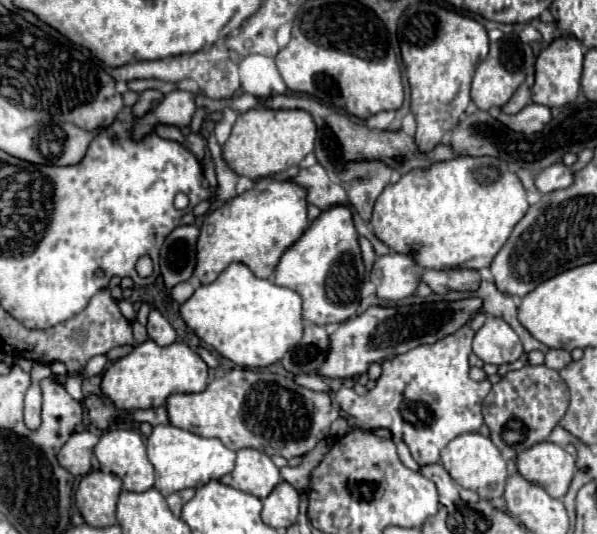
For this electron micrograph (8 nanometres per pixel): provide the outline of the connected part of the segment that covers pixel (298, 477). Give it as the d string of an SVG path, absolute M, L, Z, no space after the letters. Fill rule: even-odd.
M311 452L311 454L307 454L307 456L303 456L303 462L301 462L299 466L295 466L295 468L291 468L291 466L281 468L281 476L283 476L283 480L289 482L295 490L303 492L303 490L307 490L307 486L309 486L309 476L311 476L311 470L313 470L315 466L317 466L317 462L315 462L315 452Z

